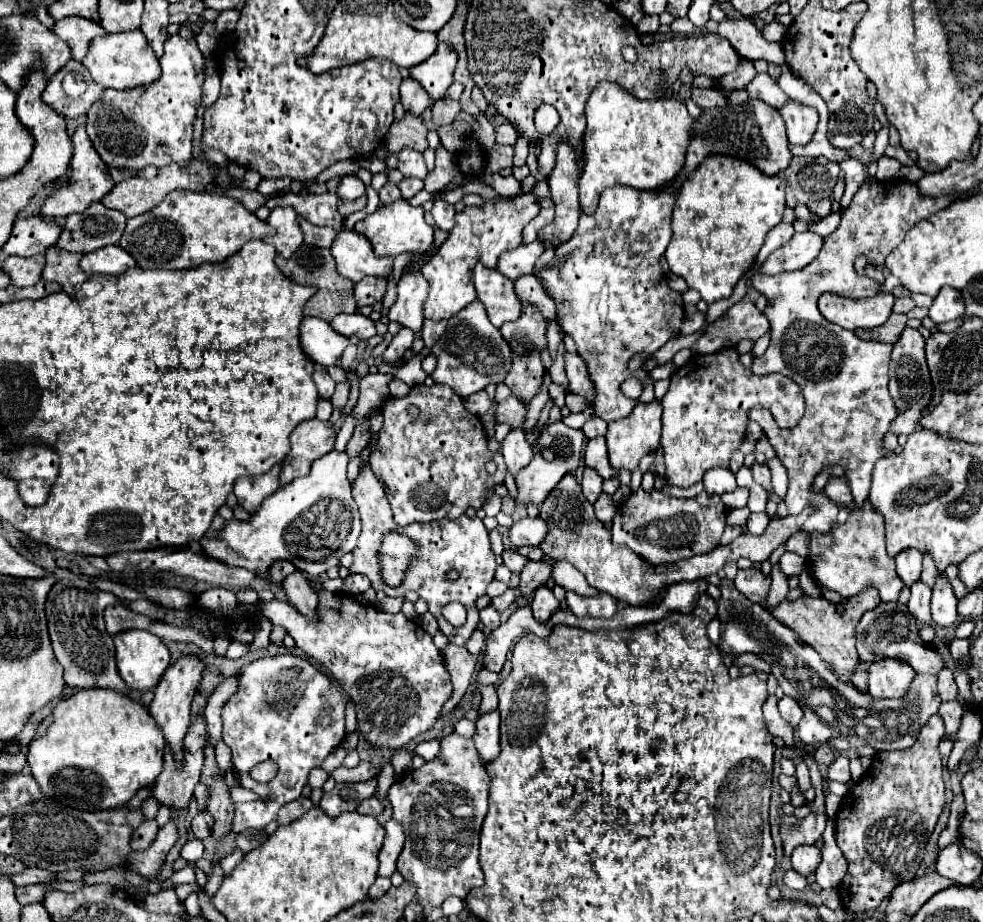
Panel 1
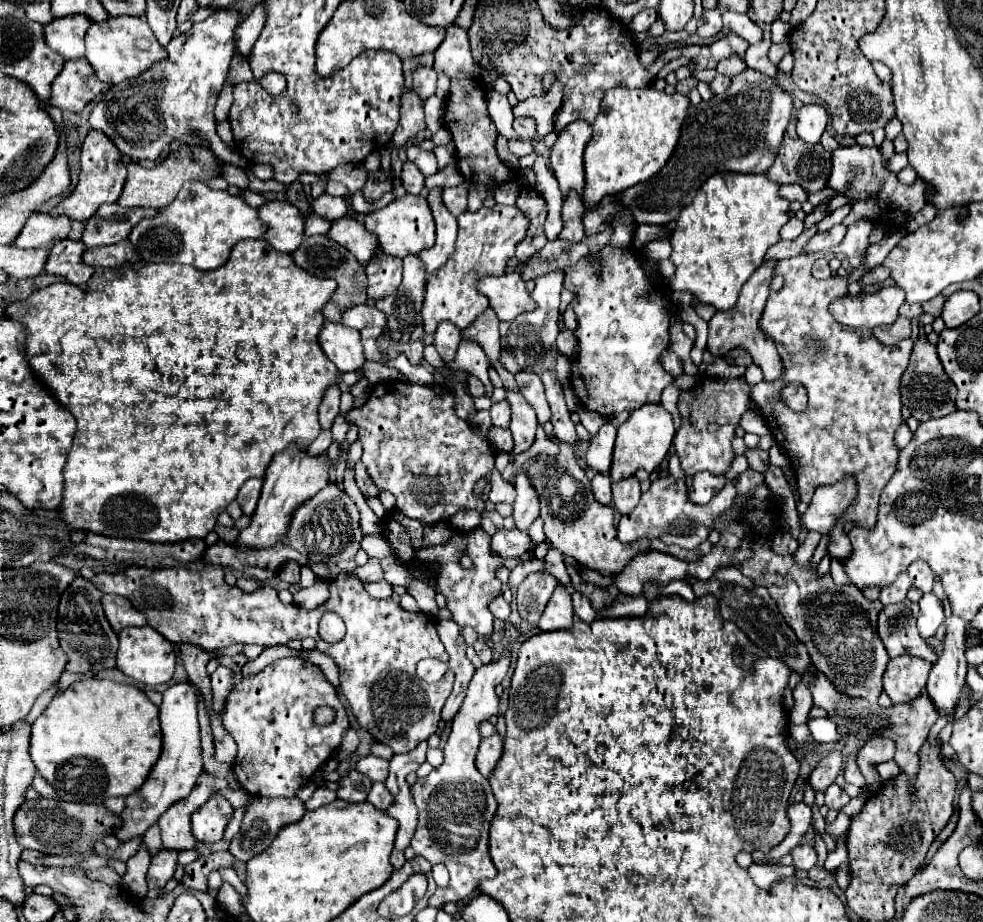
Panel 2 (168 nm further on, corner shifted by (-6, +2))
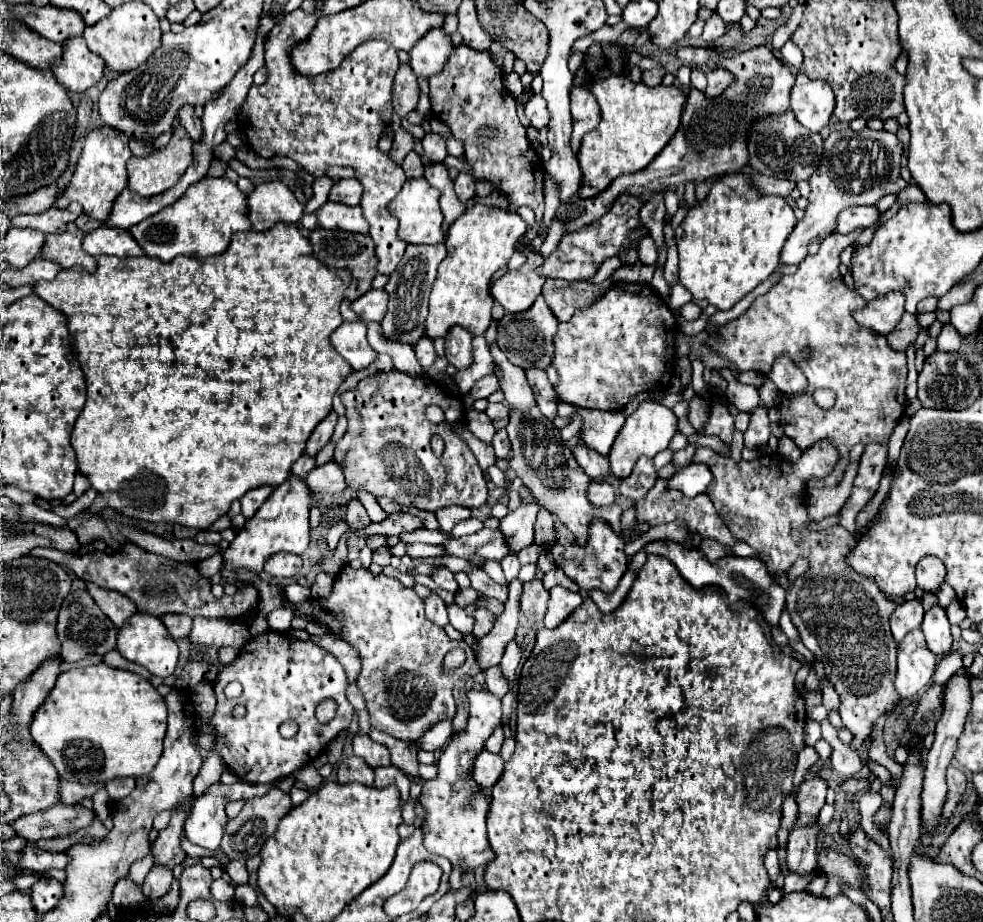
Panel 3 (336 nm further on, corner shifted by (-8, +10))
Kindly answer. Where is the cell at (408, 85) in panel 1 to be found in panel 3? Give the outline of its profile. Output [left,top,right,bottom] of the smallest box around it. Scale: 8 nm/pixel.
[410,30,452,78]

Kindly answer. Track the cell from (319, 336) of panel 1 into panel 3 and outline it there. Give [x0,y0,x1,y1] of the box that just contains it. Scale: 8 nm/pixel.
[330,322,376,370]

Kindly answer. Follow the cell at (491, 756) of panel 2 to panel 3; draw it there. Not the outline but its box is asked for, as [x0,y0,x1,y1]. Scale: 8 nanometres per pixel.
[474,750,504,788]

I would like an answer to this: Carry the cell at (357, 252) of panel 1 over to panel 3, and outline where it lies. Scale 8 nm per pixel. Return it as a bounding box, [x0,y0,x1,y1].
[316,202,368,232]

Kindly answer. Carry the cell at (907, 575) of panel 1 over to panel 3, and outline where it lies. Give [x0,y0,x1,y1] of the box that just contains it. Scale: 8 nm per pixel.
[916,556,944,592]

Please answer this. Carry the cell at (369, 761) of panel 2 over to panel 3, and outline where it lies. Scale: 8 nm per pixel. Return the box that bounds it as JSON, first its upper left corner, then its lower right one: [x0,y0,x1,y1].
[354,734,390,768]

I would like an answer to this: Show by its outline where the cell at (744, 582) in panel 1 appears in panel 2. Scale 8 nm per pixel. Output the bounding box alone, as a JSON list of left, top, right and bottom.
[616,484,890,704]

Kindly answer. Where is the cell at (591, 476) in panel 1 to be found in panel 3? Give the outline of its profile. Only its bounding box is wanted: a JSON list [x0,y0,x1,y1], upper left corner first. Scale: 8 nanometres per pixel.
[588,480,614,506]

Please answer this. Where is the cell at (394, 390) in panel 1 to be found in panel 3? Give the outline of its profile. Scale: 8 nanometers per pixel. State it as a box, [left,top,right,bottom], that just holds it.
[388,180,444,244]

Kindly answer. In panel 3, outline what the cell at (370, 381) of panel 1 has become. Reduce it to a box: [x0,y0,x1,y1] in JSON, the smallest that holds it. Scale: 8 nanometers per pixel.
[32,228,352,530]

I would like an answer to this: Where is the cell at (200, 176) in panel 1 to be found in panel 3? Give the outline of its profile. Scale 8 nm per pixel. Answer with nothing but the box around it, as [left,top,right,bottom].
[128,128,194,198]

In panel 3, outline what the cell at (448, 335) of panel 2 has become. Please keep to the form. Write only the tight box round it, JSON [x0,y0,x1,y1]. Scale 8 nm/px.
[444,326,472,370]

